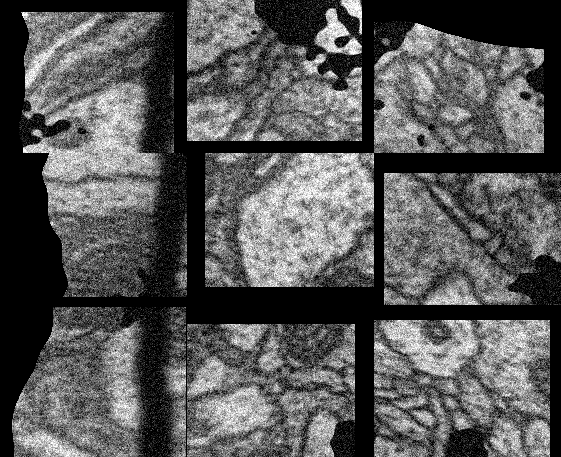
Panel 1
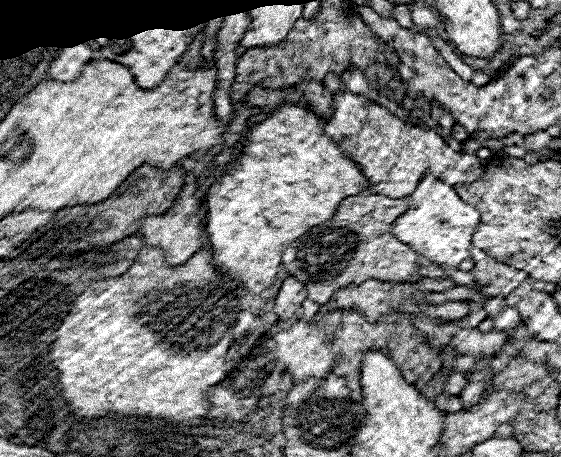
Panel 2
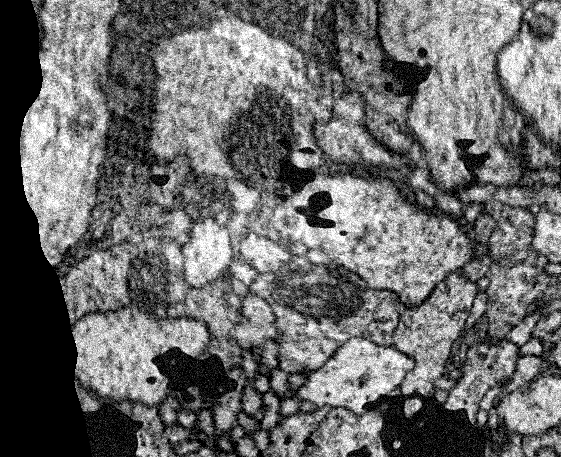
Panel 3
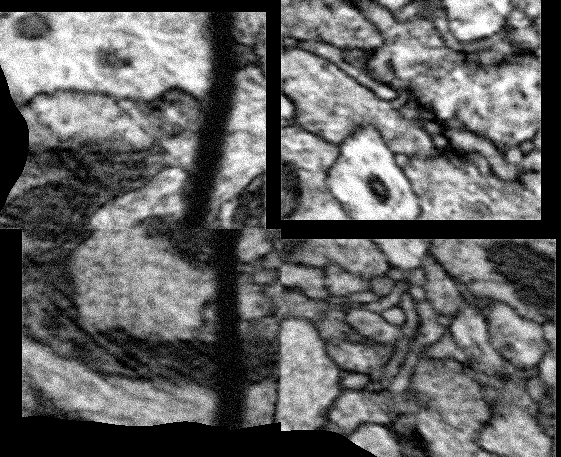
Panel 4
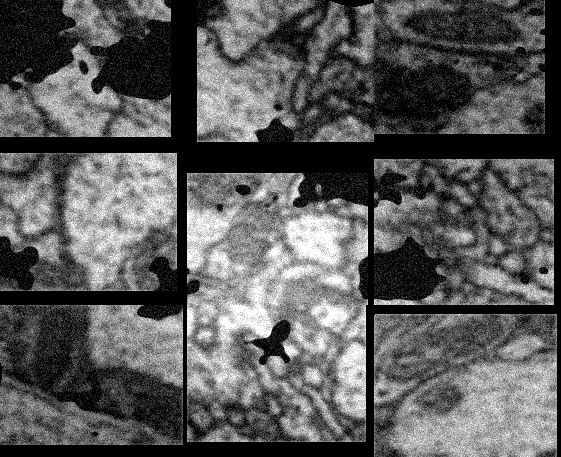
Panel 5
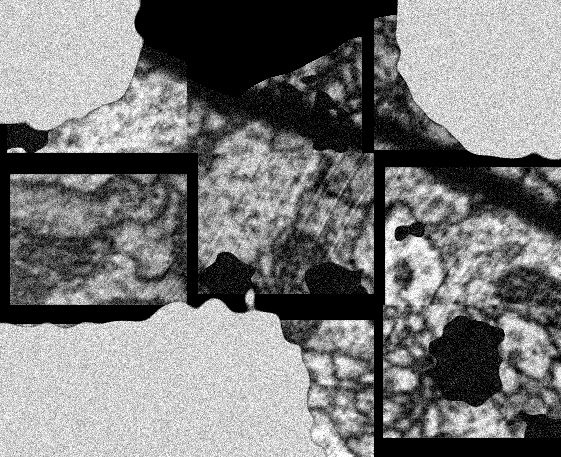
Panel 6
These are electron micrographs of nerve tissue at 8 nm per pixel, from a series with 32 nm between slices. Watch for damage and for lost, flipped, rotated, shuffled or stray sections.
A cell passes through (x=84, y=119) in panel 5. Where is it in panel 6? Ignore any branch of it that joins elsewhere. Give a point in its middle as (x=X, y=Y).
(x=396, y=273)

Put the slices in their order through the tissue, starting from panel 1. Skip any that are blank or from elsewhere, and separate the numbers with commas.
1, 4, 6, 3, 2, 5

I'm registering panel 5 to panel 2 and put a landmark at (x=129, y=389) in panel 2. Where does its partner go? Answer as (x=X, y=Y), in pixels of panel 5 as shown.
(x=143, y=352)

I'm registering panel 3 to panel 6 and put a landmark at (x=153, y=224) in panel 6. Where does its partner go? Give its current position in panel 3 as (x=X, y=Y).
(x=368, y=135)

